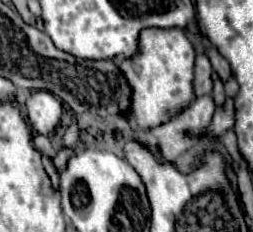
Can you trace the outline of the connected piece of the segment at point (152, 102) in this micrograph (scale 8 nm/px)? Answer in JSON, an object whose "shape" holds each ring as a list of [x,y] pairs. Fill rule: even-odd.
{"shape":[[[174,26],[140,30],[138,52],[132,58],[114,58],[132,86],[132,116],[140,128],[154,128],[162,122],[168,122],[194,100],[194,56],[194,48],[184,30]]]}

